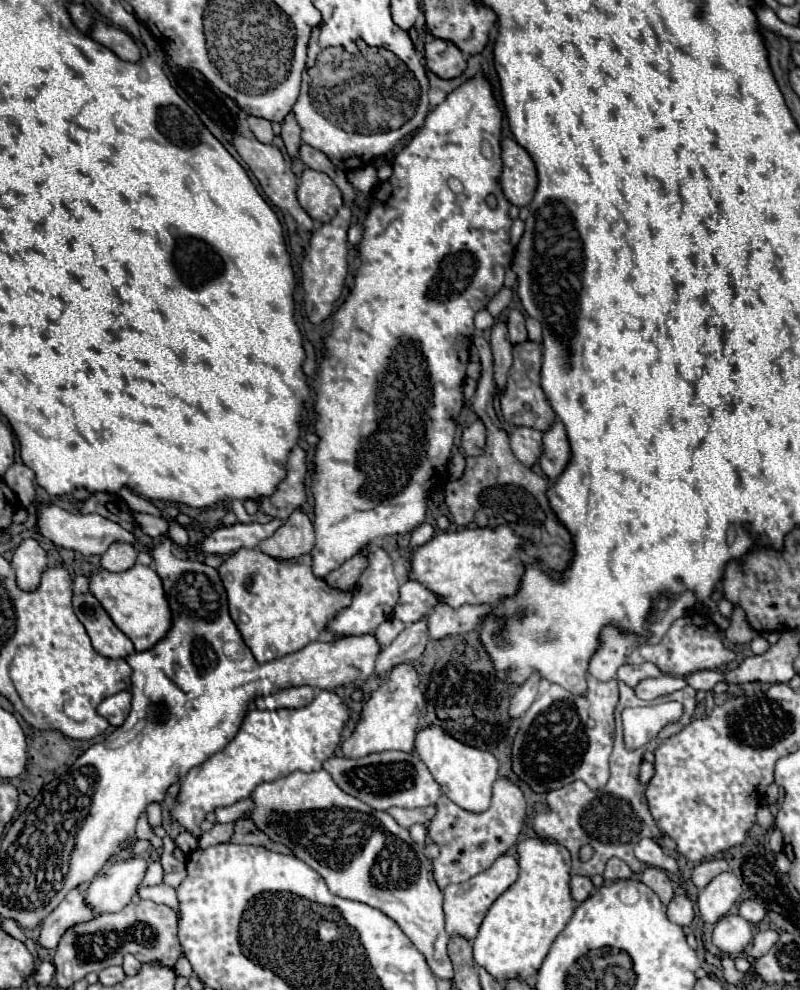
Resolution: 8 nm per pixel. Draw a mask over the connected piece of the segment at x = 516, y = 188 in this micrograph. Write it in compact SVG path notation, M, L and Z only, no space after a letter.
M506 137L502 139L502 161L504 169L500 185L506 199L518 207L528 205L538 185L538 175L532 157L512 137Z

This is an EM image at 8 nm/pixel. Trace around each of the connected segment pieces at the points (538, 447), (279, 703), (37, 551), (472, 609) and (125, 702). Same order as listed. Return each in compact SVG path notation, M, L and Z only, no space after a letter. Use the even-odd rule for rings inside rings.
M516 427L510 433L510 447L514 455L524 463L526 467L534 465L542 451L542 431L530 429L530 427Z
M288 687L278 693L272 693L268 697L256 699L258 709L300 709L306 707L314 699L312 687Z
M24 539L12 557L12 569L16 571L16 581L22 591L36 591L40 585L40 575L48 565L46 551L34 541Z
M438 603L436 609L428 615L428 633L430 639L440 641L450 635L464 635L480 627L482 619L492 611L490 605L462 605L458 609Z
M120 691L120 693L104 699L104 701L98 705L98 713L100 713L102 717L106 717L110 725L120 727L120 725L126 721L128 713L130 713L130 701L132 701L130 691Z

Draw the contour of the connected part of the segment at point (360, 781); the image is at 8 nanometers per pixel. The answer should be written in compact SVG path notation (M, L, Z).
M384 751L374 753L358 759L340 759L332 757L324 763L324 769L332 775L336 785L352 797L368 803L372 809L386 811L390 807L428 807L434 805L436 799L442 795L438 783L432 779L426 765L420 761L416 753L402 753L402 751Z

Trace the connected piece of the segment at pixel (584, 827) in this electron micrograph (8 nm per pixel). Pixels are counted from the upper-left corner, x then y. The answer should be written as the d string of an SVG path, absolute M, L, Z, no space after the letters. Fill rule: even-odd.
M618 683L620 685L620 703L616 707L616 739L614 739L614 751L610 757L610 781L600 789L600 791L590 791L586 783L574 781L558 791L548 793L548 805L550 811L544 815L536 815L534 819L534 831L540 839L564 845L570 855L572 855L572 875L602 875L606 861L612 857L618 857L630 865L634 873L642 871L646 865L640 863L634 857L634 845L642 837L658 837L662 835L660 829L656 827L656 821L650 815L650 809L646 805L644 797L644 787L638 781L638 769L642 763L642 753L644 749L634 749L628 751L624 747L622 739L622 723L620 723L620 713L626 707L636 707L636 705L652 705L654 701L642 701L636 697L634 689ZM584 843L590 843L594 847L594 857L590 861L580 861L578 851Z

